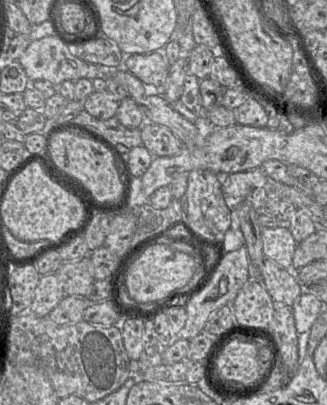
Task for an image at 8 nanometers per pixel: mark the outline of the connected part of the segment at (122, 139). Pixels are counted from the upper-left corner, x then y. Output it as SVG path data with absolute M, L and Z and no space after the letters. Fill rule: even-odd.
M84 109L72 121L114 144L119 153L142 145L140 129L125 127L115 116L100 119L90 115Z

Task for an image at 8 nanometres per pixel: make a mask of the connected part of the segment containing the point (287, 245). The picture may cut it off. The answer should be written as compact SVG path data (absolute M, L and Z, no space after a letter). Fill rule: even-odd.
M286 227L261 228L261 241L265 258L285 269L292 269L298 242Z

